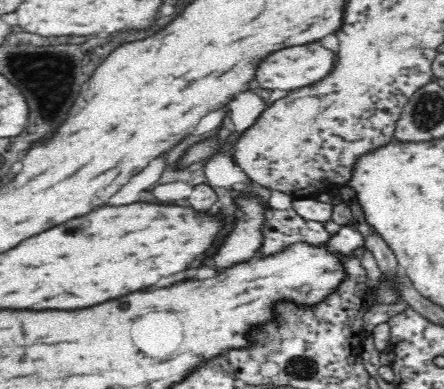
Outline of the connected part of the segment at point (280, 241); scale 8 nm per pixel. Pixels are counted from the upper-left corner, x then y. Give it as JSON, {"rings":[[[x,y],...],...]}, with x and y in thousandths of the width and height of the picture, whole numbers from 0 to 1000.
{"rings":[[[660,535],[610,540],[610,560],[588,581],[588,602],[592,602],[588,648],[597,648],[597,658],[606,658],[606,648],[633,648],[633,638],[673,617],[700,627],[723,627],[741,617],[741,596],[732,591],[727,571],[687,566]]]}

